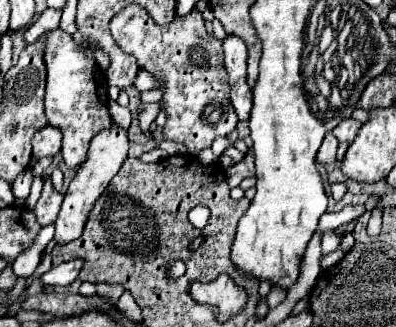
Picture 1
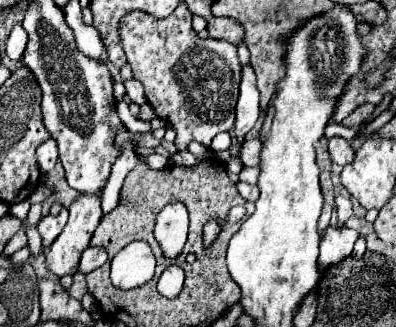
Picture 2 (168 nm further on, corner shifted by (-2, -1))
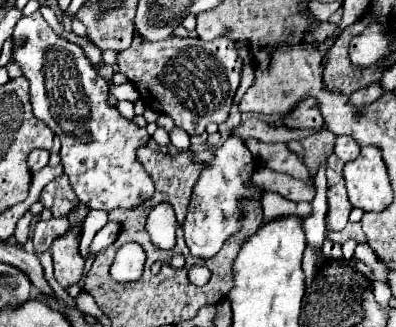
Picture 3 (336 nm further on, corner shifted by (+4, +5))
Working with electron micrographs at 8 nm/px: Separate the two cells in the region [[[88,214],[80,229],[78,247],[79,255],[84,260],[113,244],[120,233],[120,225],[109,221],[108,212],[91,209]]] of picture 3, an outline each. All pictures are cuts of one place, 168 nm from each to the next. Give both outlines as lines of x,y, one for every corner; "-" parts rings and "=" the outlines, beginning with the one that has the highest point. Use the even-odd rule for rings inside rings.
92,210
86,216
82,228
80,229
79,239
79,255
85,260
90,256
90,247
93,242
93,237
103,226
110,222
108,212
104,210
=
107,222
103,228
97,231
90,247
90,255
97,255
101,250
110,246
117,240
120,233
120,225
117,222

